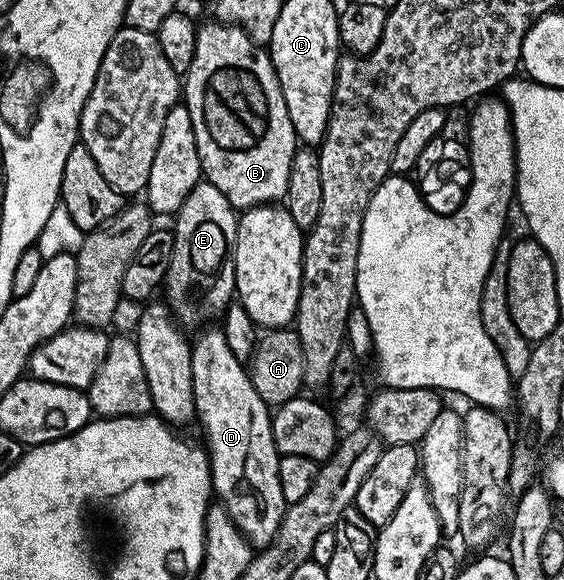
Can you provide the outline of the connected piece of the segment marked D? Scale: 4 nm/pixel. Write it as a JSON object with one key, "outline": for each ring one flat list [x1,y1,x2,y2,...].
{"outline":[[207,327,191,347,193,367,193,399,198,424,203,424,207,436,205,448,211,463,211,488,214,496,227,508,227,514,256,550,265,548,277,535,283,513,287,510,285,495,281,495,281,479,277,475,280,451,275,436,272,410,261,399,257,387,253,387,248,366,229,351,222,328]]}

